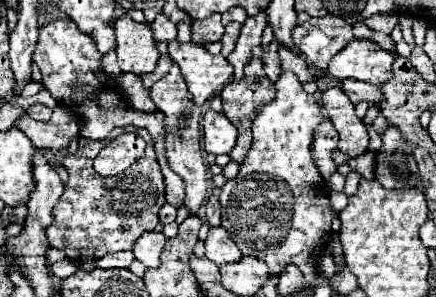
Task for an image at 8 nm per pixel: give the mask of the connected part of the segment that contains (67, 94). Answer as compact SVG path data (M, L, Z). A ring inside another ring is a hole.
M68 16L56 18L40 28L40 36L36 42L36 50L32 60L42 72L42 84L48 88L48 92L60 102L66 104L76 116L84 120L84 130L80 132L84 138L92 140L104 140L112 128L122 126L140 126L150 132L150 136L156 142L156 158L160 162L164 182L166 182L166 202L180 208L184 204L184 182L180 176L174 176L168 160L166 160L166 130L164 130L164 114L162 112L138 112L128 102L122 102L124 96L120 94L118 86L112 78L108 78L102 72L100 66L102 54L98 54L98 48L86 34L80 34L80 30L70 22ZM98 76L98 78L94 78ZM122 114L122 116L120 116ZM116 116L116 118L112 118Z

